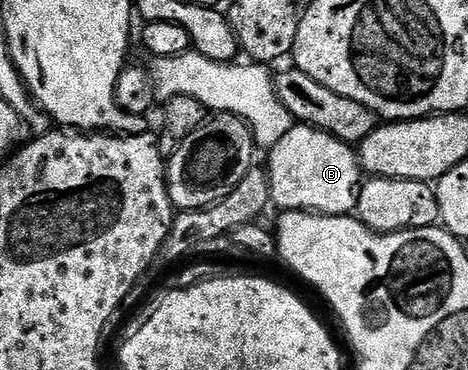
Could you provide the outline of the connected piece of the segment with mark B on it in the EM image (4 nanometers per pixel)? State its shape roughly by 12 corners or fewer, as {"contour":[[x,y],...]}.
{"contour":[[297,124],[268,149],[281,212],[348,216],[363,169],[350,145]]}

